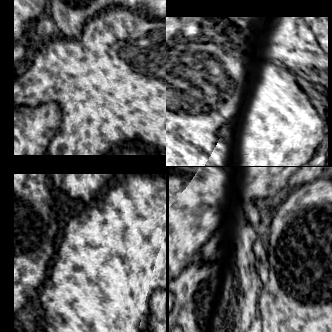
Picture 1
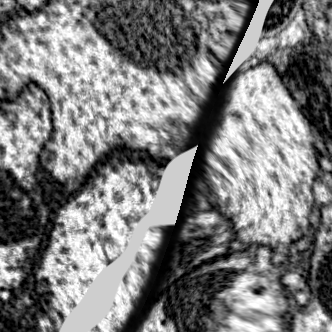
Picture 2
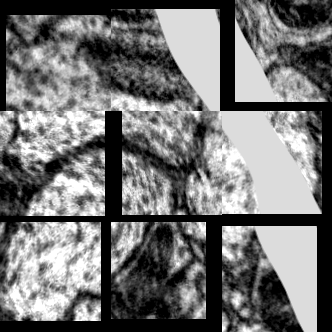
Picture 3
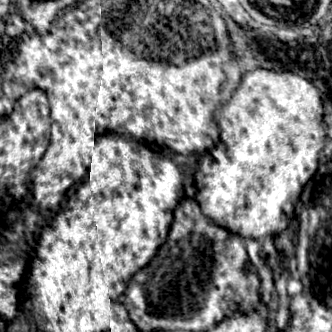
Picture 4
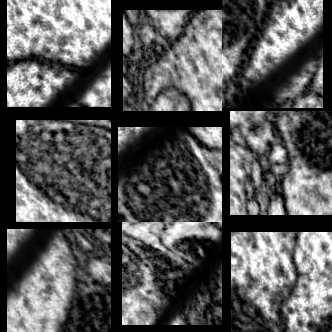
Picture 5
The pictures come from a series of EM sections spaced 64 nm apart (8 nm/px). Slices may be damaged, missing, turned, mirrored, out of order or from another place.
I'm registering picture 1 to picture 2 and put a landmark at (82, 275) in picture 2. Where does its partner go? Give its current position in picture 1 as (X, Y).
(99, 292)

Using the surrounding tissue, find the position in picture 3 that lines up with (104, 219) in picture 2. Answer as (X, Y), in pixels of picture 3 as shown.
(86, 201)

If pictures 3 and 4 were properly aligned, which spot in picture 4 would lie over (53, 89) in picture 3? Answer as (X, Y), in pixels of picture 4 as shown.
(71, 76)

